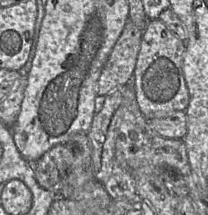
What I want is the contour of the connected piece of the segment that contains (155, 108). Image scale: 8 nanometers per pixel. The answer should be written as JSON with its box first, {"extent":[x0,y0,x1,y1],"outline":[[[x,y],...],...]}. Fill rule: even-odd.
{"extent":[132,20,190,119],"outline":[[[161,20],[147,22],[132,77],[137,104],[146,119],[187,109],[190,96],[182,68],[185,49],[185,42]]]}

